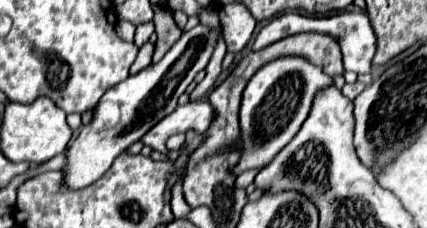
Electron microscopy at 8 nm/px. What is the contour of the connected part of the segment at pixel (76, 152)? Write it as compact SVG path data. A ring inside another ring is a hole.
M198 24L190 32L184 32L178 44L174 44L174 48L170 48L158 64L150 64L142 72L128 76L122 84L116 84L110 92L106 92L106 96L102 96L92 122L80 130L78 138L66 150L66 164L62 172L66 174L68 190L82 190L94 184L122 152L138 142L164 116L174 112L178 96L184 94L194 76L206 68L216 38L216 30L210 32L210 28Z

